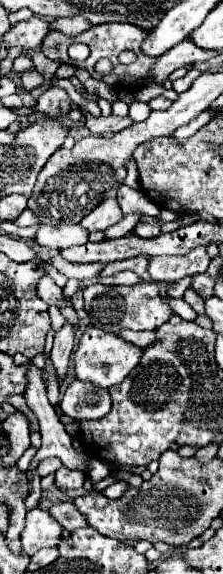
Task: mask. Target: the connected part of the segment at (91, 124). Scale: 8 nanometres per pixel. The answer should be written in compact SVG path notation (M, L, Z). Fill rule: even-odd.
M87 114L85 116L85 128L91 132L91 134L105 134L105 132L119 132L127 126L131 126L133 120L129 116L125 118L119 118L119 116L91 116Z

